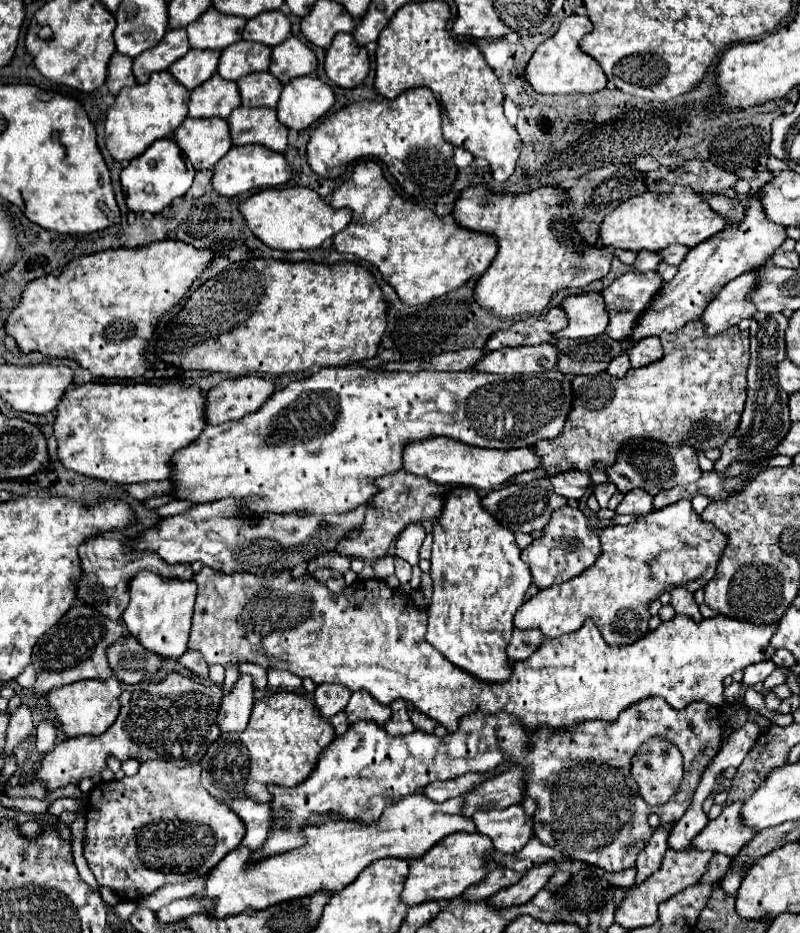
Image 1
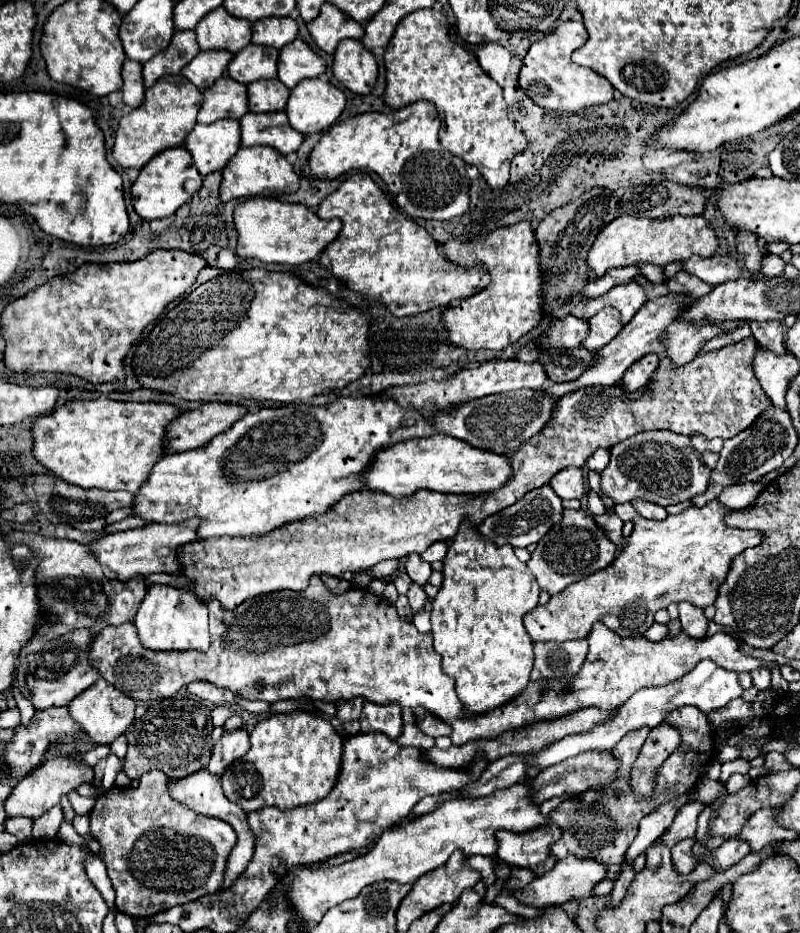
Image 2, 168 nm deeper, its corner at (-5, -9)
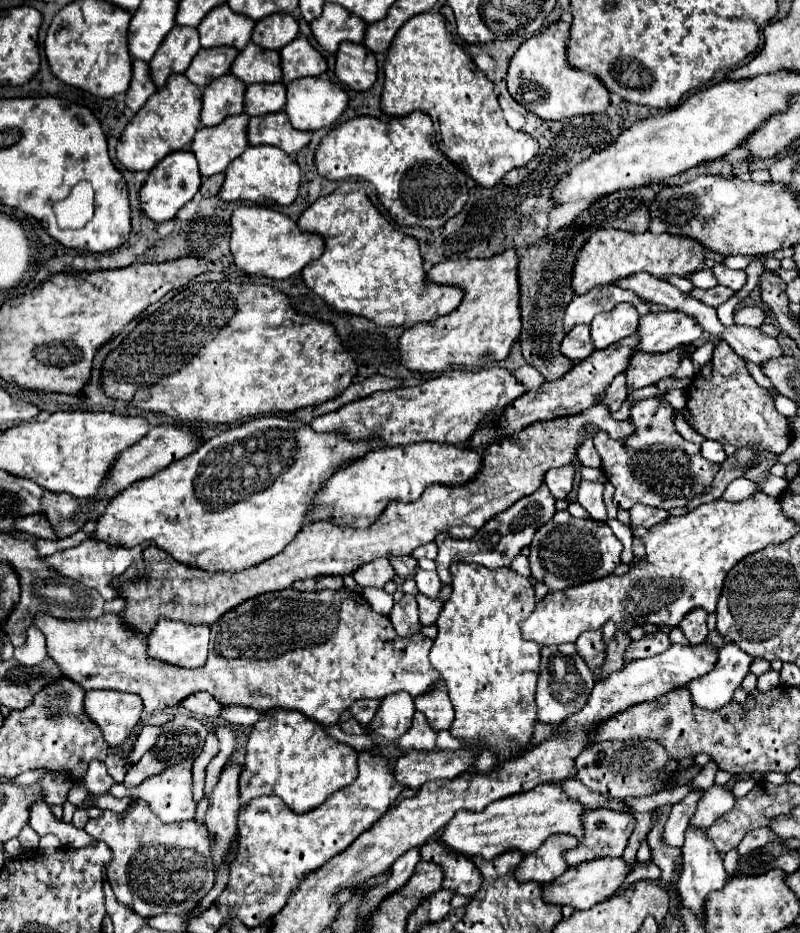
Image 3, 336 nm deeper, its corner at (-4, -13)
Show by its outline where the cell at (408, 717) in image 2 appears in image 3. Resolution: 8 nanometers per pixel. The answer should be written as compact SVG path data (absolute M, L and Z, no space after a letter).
M415 712L413 724L407 730L405 736L401 736L399 746L403 750L407 748L417 748L417 750L431 750L435 746L435 730L427 724L427 718L423 712Z

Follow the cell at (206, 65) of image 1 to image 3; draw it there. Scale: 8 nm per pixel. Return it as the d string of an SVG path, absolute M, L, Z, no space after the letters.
M227 46L201 48L197 52L195 60L191 62L191 66L187 68L185 76L193 84L197 84L199 88L205 88L217 76L223 76L225 72L229 72L229 68L231 68L237 54L239 54L239 50L227 48Z

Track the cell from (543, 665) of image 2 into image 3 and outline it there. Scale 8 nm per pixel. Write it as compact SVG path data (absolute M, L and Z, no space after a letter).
M573 644L561 646L545 646L541 648L541 672L537 684L537 708L539 708L539 722L543 724L561 724L567 716L579 712L585 704L595 686L595 680L587 668L587 664L579 658Z

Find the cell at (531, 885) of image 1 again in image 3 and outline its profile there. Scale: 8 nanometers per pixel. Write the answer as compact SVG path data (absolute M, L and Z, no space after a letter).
M599 858L599 860L591 860L591 862L583 862L577 866L569 866L567 872L563 876L559 876L557 880L553 880L551 884L547 884L543 888L543 898L547 902L559 904L559 906L573 906L577 910L587 910L607 898L611 898L613 894L617 894L627 878L627 874L633 870L635 864L627 864L623 858Z

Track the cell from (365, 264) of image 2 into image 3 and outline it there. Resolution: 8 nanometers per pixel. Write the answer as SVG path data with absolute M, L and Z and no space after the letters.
M343 182L329 196L317 198L297 224L299 230L319 234L325 242L321 258L305 266L301 276L305 286L335 312L363 316L379 326L413 326L445 316L463 298L455 286L425 284L417 240L397 232L357 182Z

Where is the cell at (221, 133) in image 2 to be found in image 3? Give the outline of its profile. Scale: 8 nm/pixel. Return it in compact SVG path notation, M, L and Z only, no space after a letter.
M243 112L239 116L229 116L213 128L201 126L193 138L191 152L195 154L201 176L209 178L213 174L225 172L229 162L243 154L247 144L247 124L249 116Z

